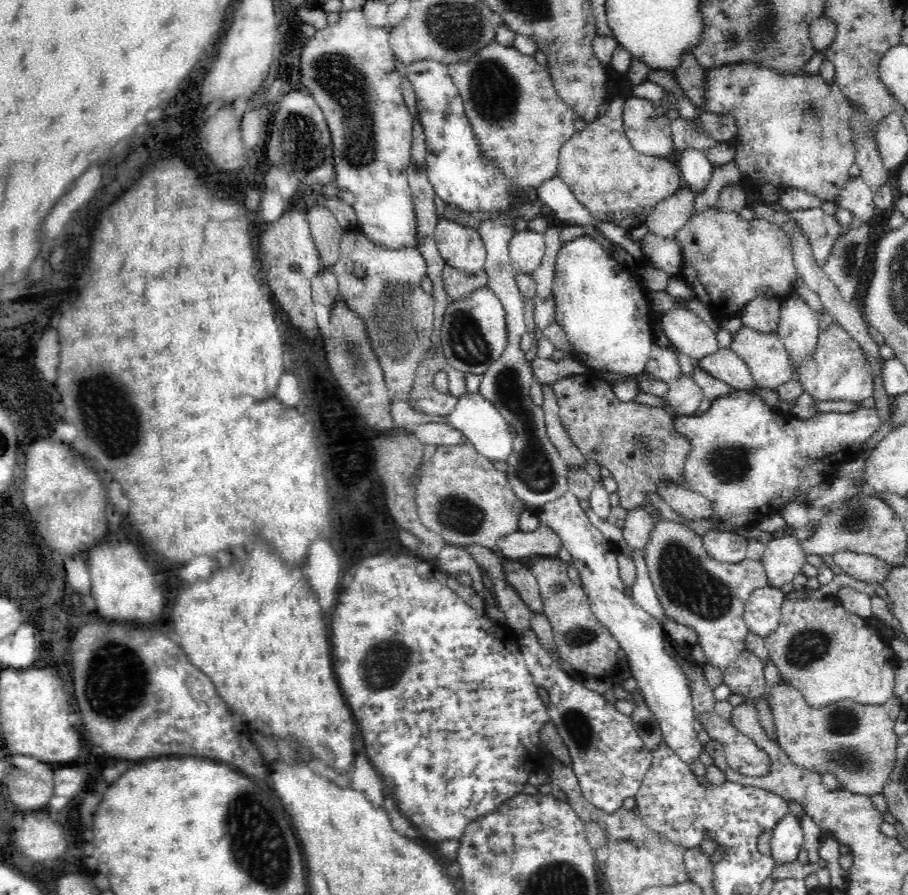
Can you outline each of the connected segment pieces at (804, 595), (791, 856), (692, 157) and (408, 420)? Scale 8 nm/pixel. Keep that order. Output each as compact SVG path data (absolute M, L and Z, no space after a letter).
M834 574L834 578L832 578L832 582L830 584L824 584L824 586L820 586L818 590L804 590L804 592L796 592L796 590L792 590L790 594L786 594L786 600L790 600L790 602L804 602L804 600L822 600L822 598L830 598L830 596L838 596L838 590L842 588L842 586L850 586L850 588L854 588L854 590L858 590L858 592L862 592L862 594L868 594L870 598L882 598L886 604L888 604L888 608L892 610L892 600L890 600L890 594L886 592L886 588L882 586L882 584L876 584L876 582L862 582L862 580L856 580L856 578L852 578L852 576L848 576L848 574Z
M790 814L782 818L772 836L772 860L778 866L798 860L800 850L804 848L804 830L798 816Z
M686 148L678 158L680 158L678 168L682 172L682 184L688 184L696 192L696 196L702 194L708 188L716 168L706 160L706 154L696 148Z
M462 394L458 404L454 406L454 410L448 414L448 416L432 416L432 414L424 414L424 412L416 412L412 410L412 406L406 402L406 396L394 396L392 398L392 422L394 422L394 428L396 430L412 430L420 424L430 424L430 422L436 422L436 424L450 424L452 428L460 430L466 440L482 454L486 456L490 462L494 460L502 460L506 462L508 456L512 454L512 448L514 448L514 432L510 430L510 424L508 420L490 404L486 402L480 394Z

